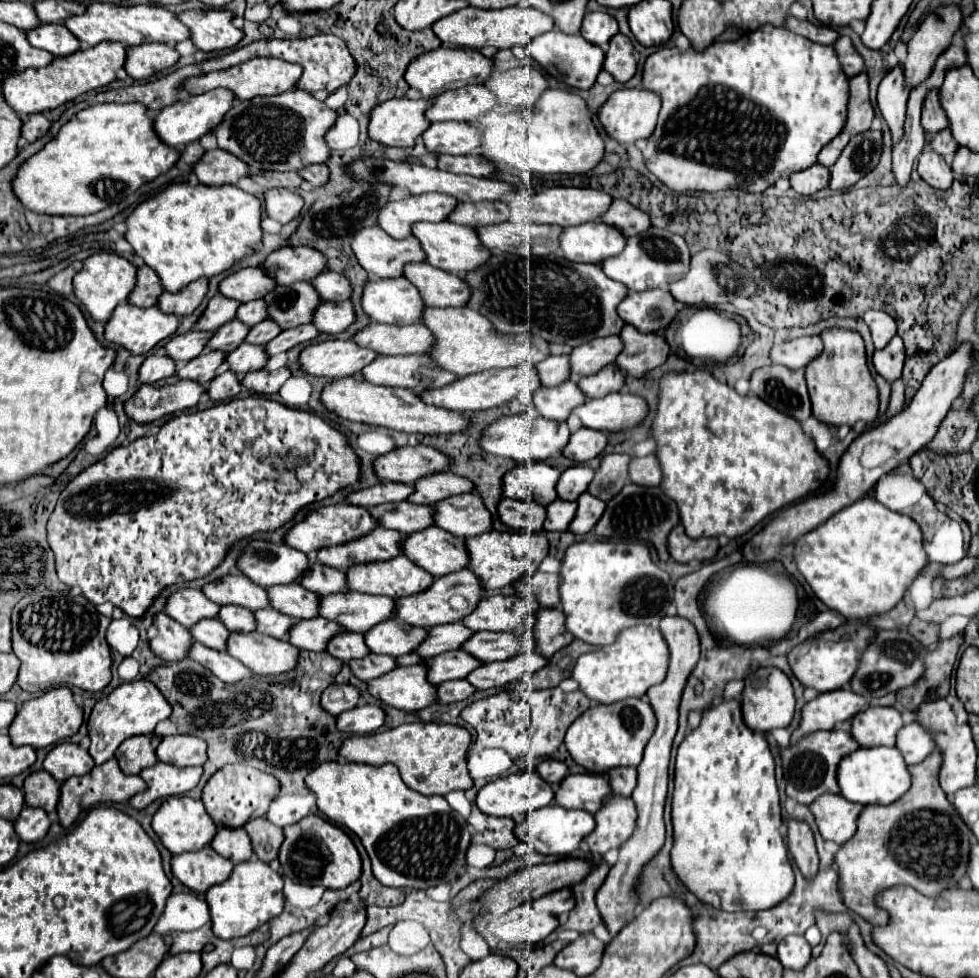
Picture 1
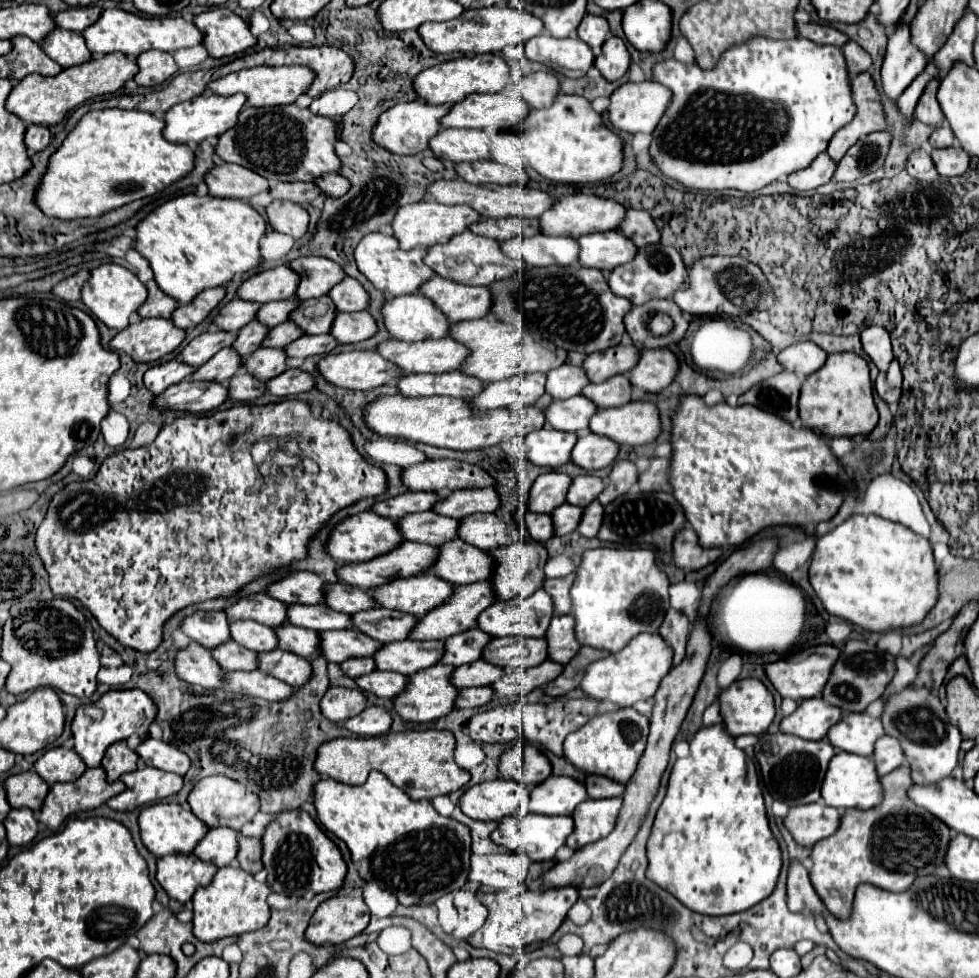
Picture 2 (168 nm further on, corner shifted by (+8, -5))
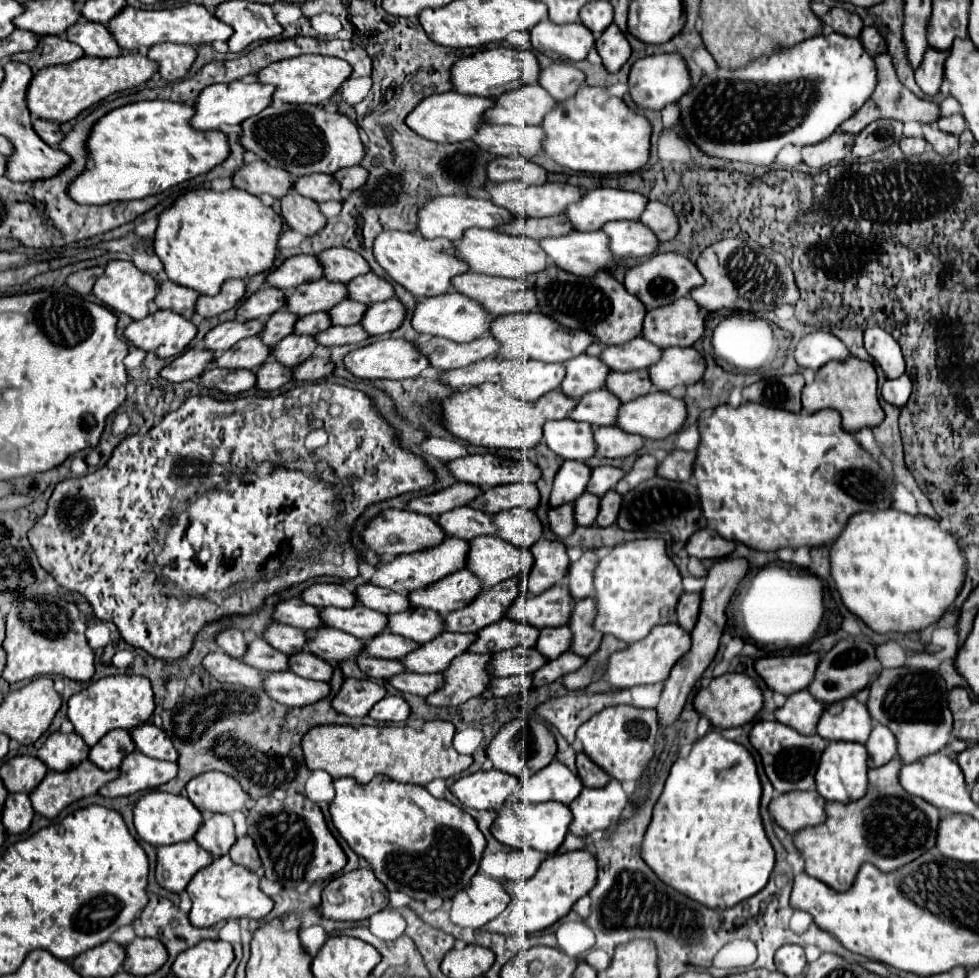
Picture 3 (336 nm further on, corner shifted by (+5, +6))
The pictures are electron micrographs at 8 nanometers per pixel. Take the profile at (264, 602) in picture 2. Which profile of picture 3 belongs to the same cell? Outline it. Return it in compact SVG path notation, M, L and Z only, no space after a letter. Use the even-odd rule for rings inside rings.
M291 598L277 604L275 620L281 624L289 624L307 632L313 632L315 628L325 626L323 620L319 620L319 608L305 604L301 598Z

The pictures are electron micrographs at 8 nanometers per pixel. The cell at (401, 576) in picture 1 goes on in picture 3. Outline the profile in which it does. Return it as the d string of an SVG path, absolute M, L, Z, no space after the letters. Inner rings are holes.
M465 568L457 574L445 576L443 580L431 584L431 588L427 588L427 590L411 592L409 600L413 606L429 608L429 610L435 610L445 616L459 608L465 608L481 592L483 592L483 580L479 580L473 572L469 572Z

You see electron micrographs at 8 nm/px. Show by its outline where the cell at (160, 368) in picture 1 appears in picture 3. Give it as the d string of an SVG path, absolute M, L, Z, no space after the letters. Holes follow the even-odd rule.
M187 350L181 356L177 356L167 368L163 368L161 376L169 382L185 382L199 378L215 360L213 352L207 350Z

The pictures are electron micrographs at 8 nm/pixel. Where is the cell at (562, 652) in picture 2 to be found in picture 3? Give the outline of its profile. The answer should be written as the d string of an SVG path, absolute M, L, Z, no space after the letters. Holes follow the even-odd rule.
M583 598L575 604L569 628L573 632L573 646L571 650L579 656L591 656L597 652L603 634L593 630L593 618L595 618L595 600L593 598Z

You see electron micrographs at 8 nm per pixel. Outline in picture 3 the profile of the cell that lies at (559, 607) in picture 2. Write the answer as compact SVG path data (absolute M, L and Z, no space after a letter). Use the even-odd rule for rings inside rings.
M587 550L577 562L569 566L569 574L567 574L569 590L575 600L581 600L593 594L593 572L595 572L597 562L599 558L595 550Z

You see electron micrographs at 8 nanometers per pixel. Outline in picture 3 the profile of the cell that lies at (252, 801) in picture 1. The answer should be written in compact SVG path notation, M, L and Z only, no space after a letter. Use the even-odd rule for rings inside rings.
M205 772L189 780L185 786L189 800L201 812L233 812L243 810L245 800L249 798L239 782L223 772Z

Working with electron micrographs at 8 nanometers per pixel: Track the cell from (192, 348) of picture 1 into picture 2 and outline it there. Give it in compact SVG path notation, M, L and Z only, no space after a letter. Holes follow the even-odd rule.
M206 331L198 337L194 337L182 351L180 351L180 361L190 365L190 367L200 367L204 365L212 355L216 355L220 349L230 347L232 339L236 339L236 333L226 333L226 331Z

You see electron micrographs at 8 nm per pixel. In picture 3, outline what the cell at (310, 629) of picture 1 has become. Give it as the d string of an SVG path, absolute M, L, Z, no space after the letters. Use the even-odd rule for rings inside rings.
M385 632L383 636L379 636L379 640L369 640L367 642L367 656L387 658L387 660L401 660L417 648L419 648L419 644L415 644L413 640L407 640L403 636Z

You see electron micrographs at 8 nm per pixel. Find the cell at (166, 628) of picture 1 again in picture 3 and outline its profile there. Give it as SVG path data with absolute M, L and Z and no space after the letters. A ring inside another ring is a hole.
M211 652L205 656L203 666L219 682L241 684L241 686L247 686L253 690L263 690L263 672L245 664L243 660L229 658L223 652Z

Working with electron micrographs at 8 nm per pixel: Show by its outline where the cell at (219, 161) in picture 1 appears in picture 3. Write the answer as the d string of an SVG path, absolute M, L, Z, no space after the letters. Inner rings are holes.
M253 162L235 172L233 184L253 196L269 194L273 198L283 198L291 192L293 178L287 170L273 168L267 162Z

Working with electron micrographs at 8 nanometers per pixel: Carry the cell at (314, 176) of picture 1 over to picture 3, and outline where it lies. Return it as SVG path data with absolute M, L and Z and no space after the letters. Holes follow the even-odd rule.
M355 166L355 168L343 168L343 172L337 172L335 178L339 180L341 188L347 192L359 190L361 186L365 186L369 172L363 166Z

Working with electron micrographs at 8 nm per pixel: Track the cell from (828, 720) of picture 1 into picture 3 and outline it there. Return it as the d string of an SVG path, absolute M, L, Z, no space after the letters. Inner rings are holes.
M801 690L791 694L785 706L775 710L775 720L809 736L815 732L821 712L823 712L823 704L819 700L811 700L811 694L807 690Z

